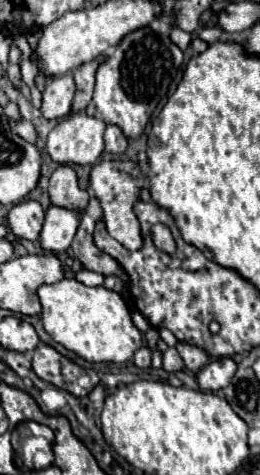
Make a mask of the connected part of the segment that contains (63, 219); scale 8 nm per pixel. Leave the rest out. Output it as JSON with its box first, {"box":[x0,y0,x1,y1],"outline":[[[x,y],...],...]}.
{"box":[40,205,80,253],"outline":[[[50,205],[46,211],[44,229],[40,233],[40,243],[44,251],[62,253],[70,247],[72,237],[76,235],[80,223],[80,213],[76,209]]]}

